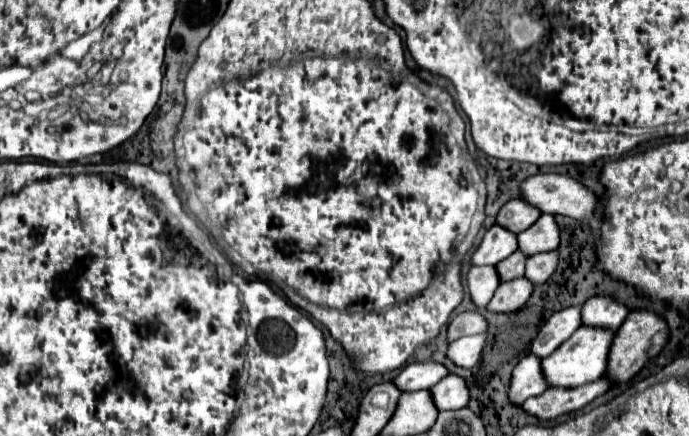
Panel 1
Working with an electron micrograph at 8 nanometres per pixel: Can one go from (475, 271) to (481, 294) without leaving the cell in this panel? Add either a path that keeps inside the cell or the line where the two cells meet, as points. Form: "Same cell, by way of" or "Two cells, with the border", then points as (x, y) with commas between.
Same cell, by way of (474, 283)

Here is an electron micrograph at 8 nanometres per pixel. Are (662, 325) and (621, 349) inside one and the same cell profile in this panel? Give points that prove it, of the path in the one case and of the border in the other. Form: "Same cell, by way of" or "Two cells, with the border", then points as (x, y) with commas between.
Same cell, by way of (641, 336)

